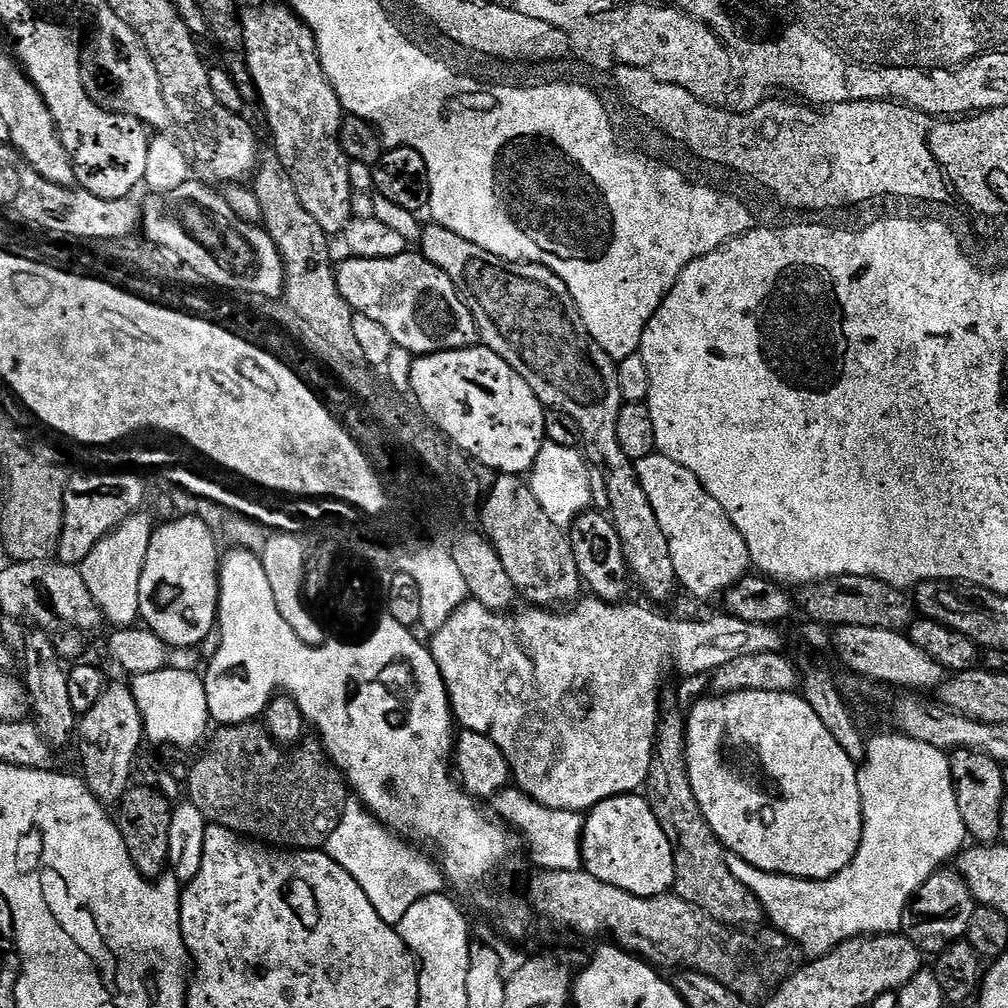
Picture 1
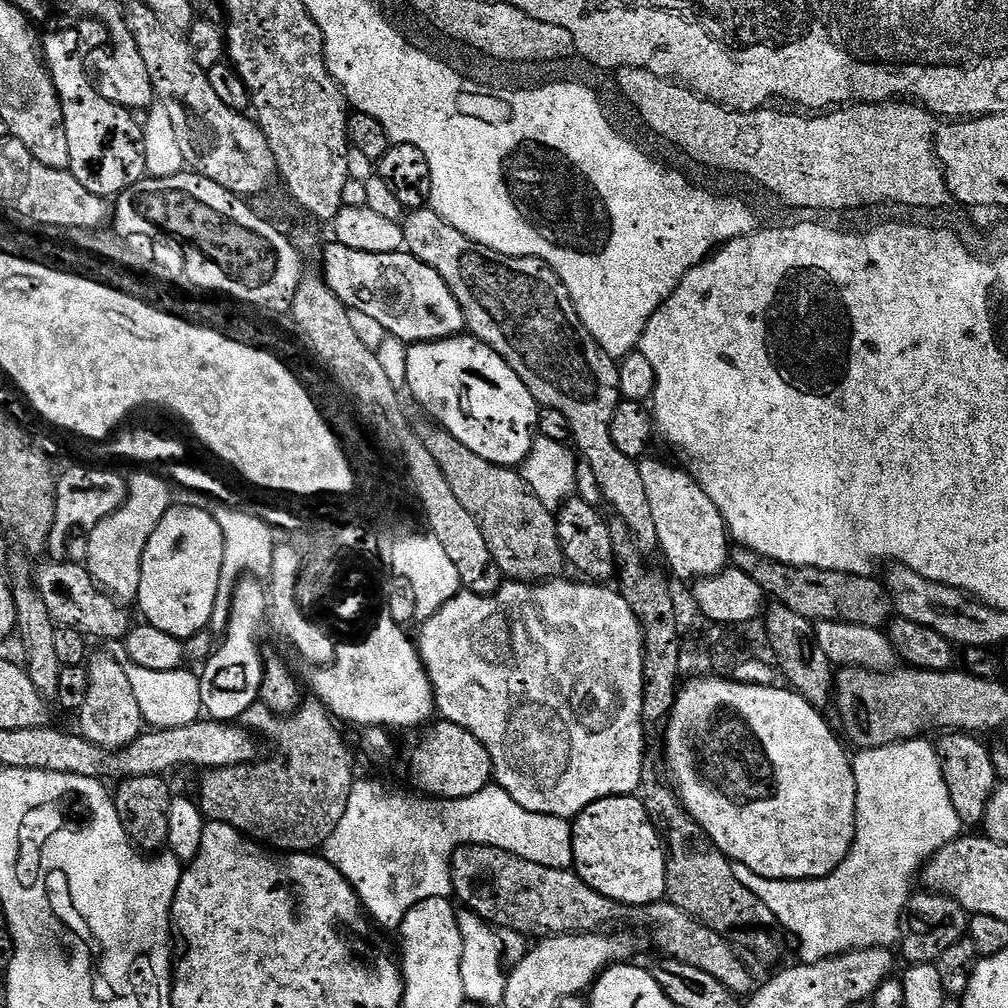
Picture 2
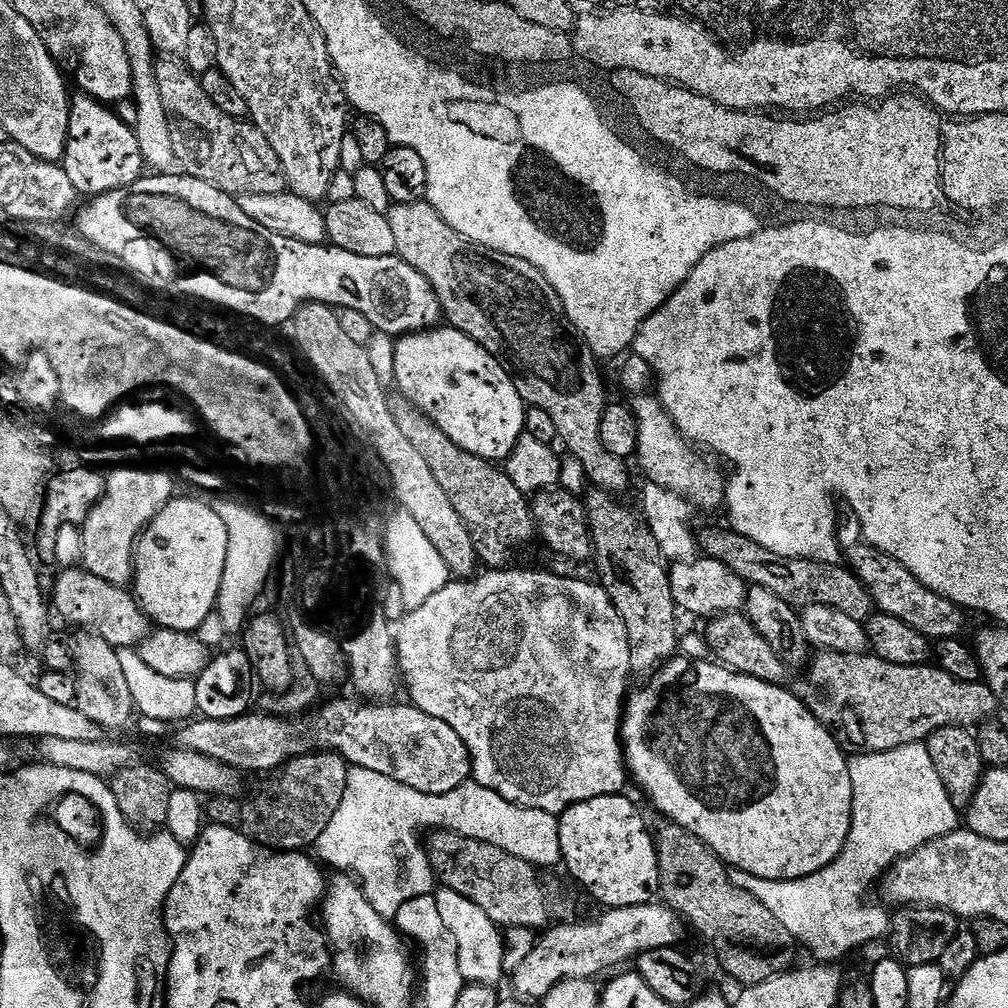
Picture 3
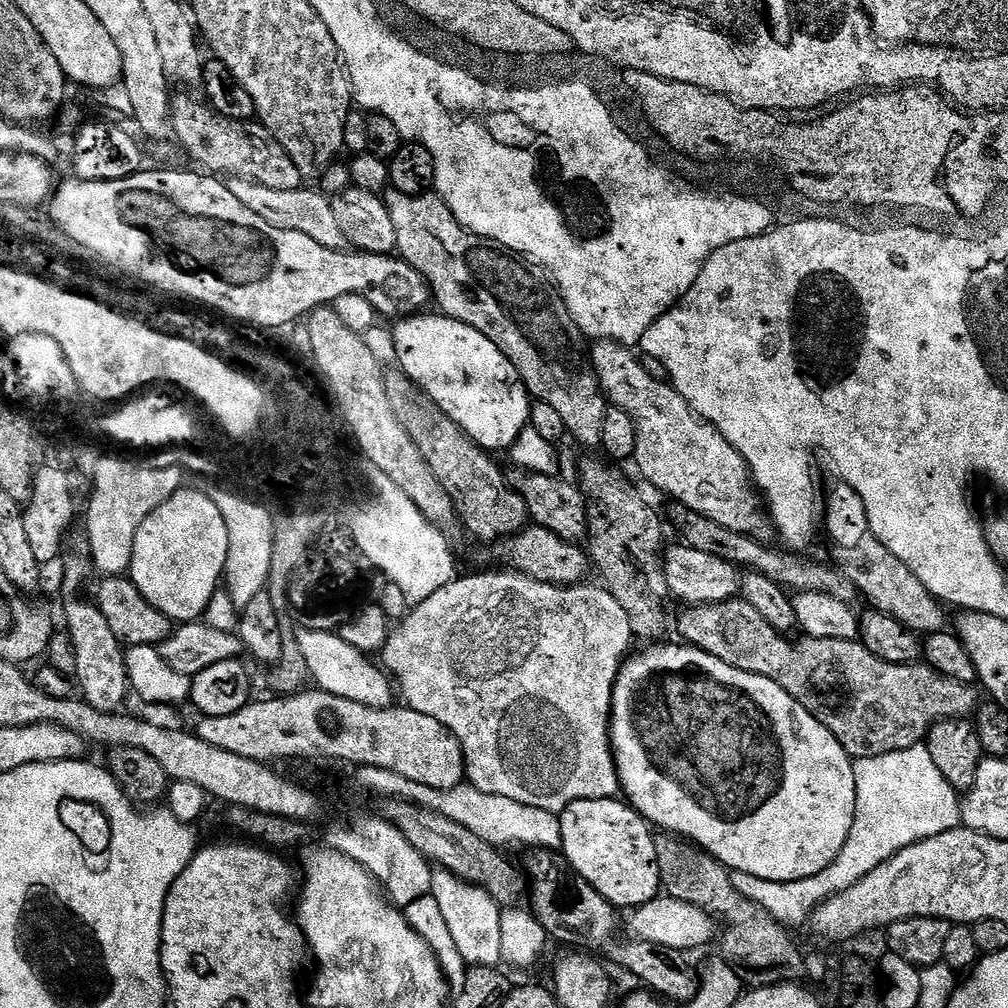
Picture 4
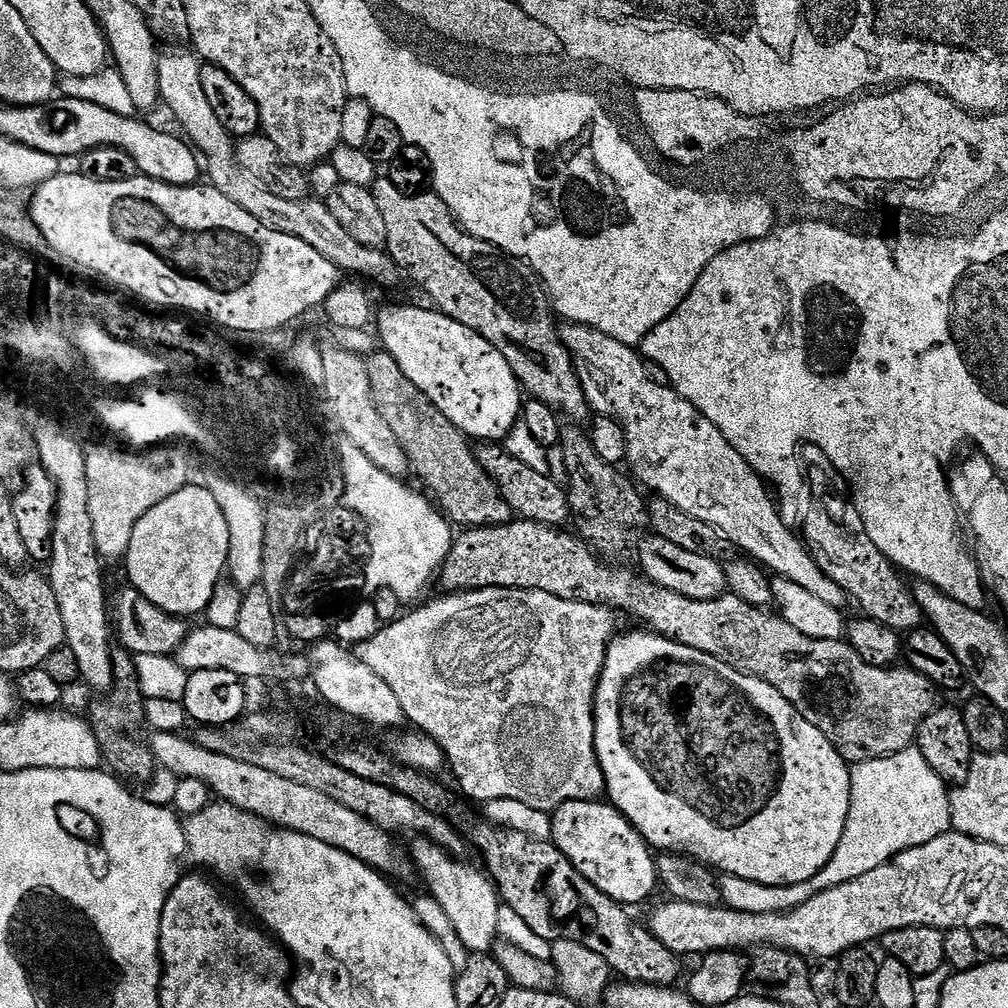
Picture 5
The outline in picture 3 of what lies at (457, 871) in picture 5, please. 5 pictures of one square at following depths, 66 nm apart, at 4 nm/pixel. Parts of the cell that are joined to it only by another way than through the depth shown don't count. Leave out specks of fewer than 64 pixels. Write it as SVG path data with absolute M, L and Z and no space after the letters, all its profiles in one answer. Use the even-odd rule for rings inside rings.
M445 887L439 891L435 893L438 910L446 930L450 930L458 946L458 967L462 969L462 978L468 984L499 985L499 980L506 976L503 968L505 933L481 908L474 906L470 898L462 898L462 894Z

